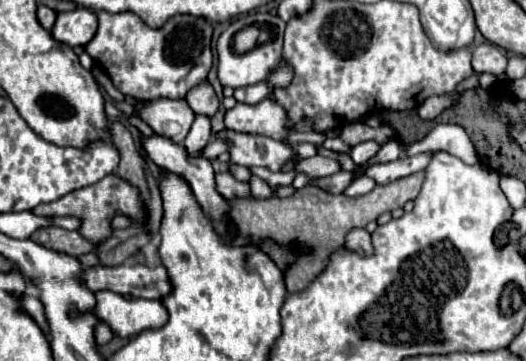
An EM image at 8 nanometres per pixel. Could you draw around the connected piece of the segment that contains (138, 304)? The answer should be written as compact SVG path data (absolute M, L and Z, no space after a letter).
M112 291L96 293L96 315L122 337L140 333L142 329L158 329L168 321L168 313L160 301L126 299Z

